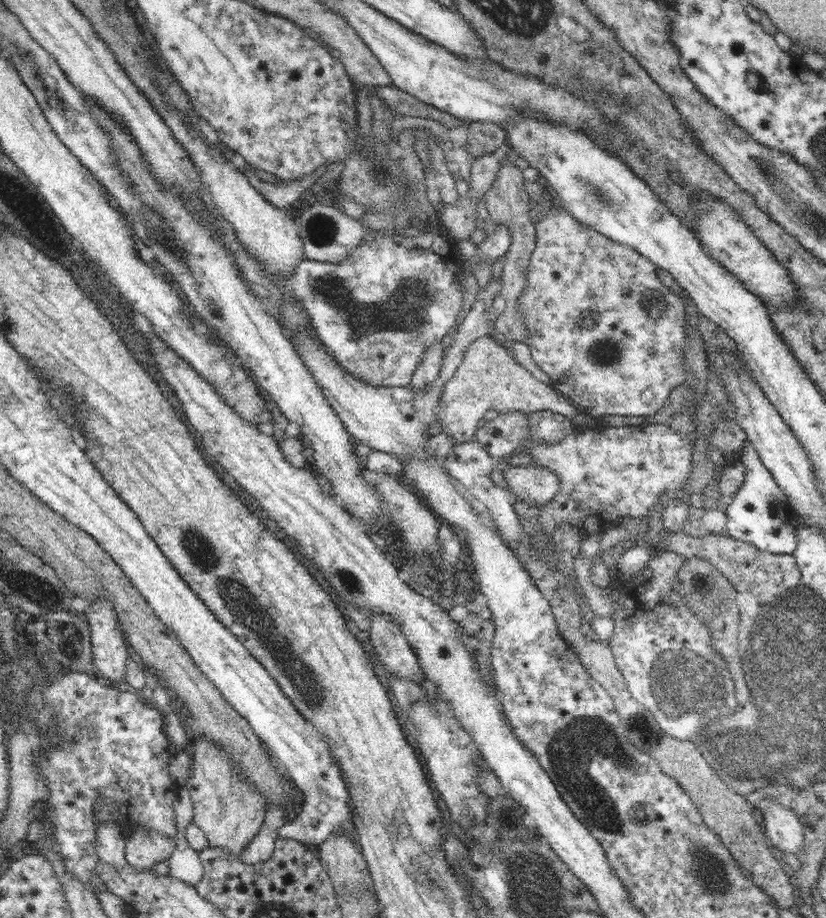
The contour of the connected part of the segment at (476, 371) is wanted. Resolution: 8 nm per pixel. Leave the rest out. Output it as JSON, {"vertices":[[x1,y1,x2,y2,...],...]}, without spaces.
{"vertices":[[488,336,476,338,464,354,462,364,458,366,452,380,446,384,440,406,438,418,446,422,446,430,442,434,450,436,456,444,476,440,478,422,484,418,488,410,498,414,502,412,546,412,546,414,562,414,566,418,578,416,576,404,564,396,560,390,554,390,552,384,544,384,532,376,530,370,516,364,502,346,498,346]]}

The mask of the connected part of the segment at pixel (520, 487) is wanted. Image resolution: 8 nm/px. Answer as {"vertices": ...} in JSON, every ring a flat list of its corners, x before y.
{"vertices":[[512,468,510,474,506,474,508,484,512,484,514,502,520,506,524,504,548,504,554,500,560,488,560,478,550,468]]}

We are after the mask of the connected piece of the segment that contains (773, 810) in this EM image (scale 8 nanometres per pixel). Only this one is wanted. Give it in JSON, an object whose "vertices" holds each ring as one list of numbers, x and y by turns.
{"vertices":[[762,800,760,816,766,836,772,840,772,846,784,854,798,856,804,846,804,830,798,814,790,808,780,806,776,800]]}

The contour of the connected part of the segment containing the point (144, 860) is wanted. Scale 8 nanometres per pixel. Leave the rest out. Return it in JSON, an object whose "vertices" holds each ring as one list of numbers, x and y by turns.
{"vertices":[[136,828,126,840,126,858,140,872,154,870,160,862,170,860,176,850,176,840,166,840,150,828]]}

